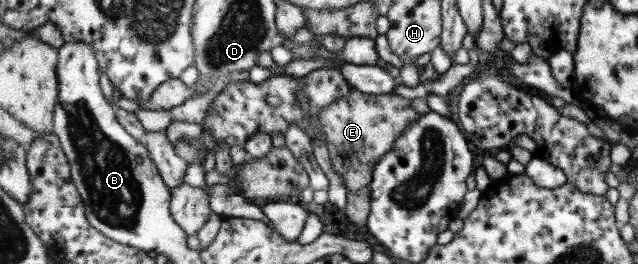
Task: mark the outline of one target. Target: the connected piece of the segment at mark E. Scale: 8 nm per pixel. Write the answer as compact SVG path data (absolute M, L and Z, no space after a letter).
M352 87L349 95L321 110L320 122L329 141L334 168L343 176L348 190L369 187L374 180L374 167L394 148L395 141L403 137L405 129L422 118L411 107L410 101L395 93L377 96Z

